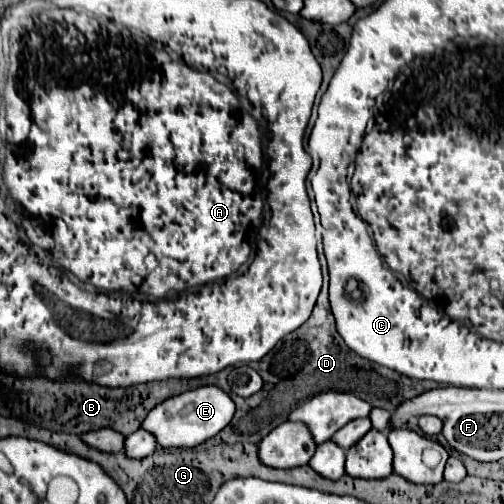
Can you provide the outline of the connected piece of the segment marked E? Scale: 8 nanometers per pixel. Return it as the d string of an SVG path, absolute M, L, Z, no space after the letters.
M200 386L154 406L140 428L150 432L160 448L194 448L204 440L216 436L226 424L230 424L232 416L234 402L228 394L224 394L216 386Z

